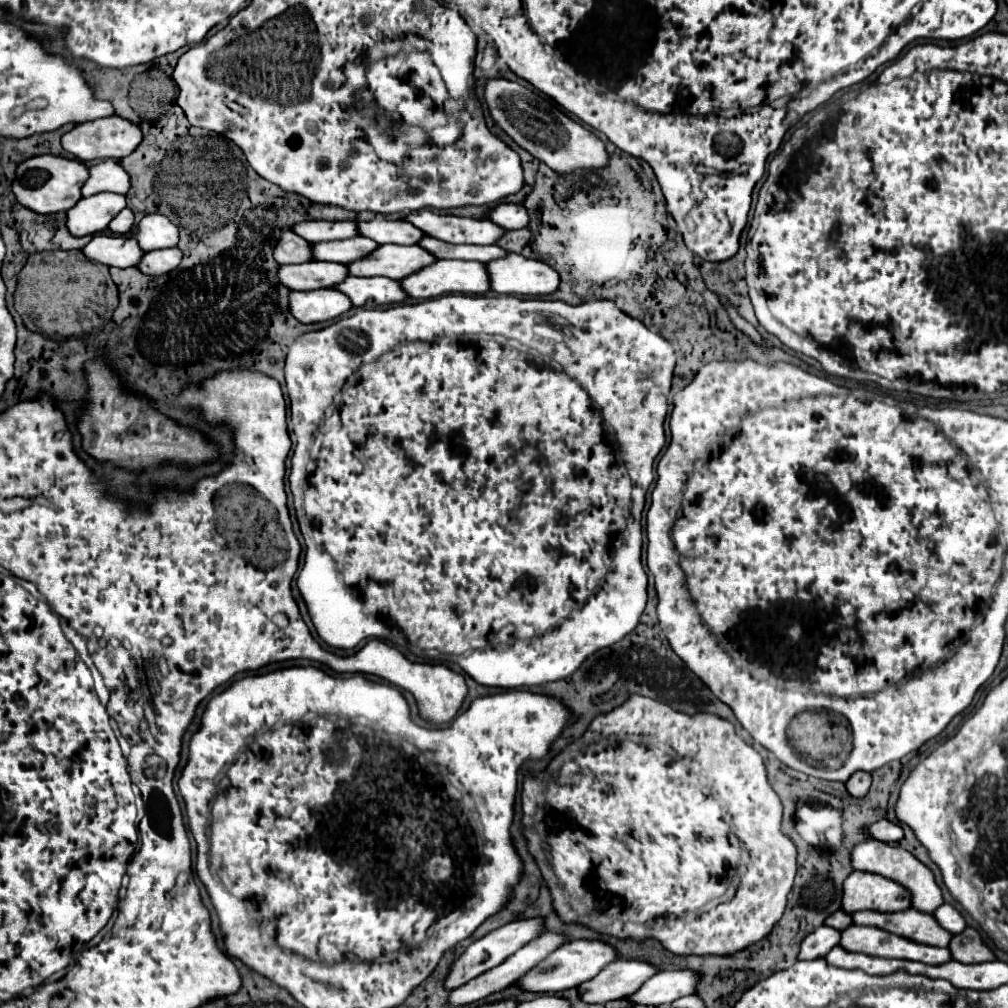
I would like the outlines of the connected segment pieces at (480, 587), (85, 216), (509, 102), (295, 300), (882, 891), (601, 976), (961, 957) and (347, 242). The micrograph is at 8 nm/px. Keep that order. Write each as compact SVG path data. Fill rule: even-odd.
M499 294L498 297L442 295L438 299L428 299L416 305L404 303L388 309L368 309L368 311L362 309L352 317L338 319L330 327L296 337L286 357L286 387L292 409L290 423L296 439L288 481L290 491L294 495L296 519L300 531L306 533L304 523L308 533L310 529L314 529L314 533L318 533L318 545L322 545L322 549L326 549L334 559L334 563L338 565L338 567L330 565L330 569L320 567L320 557L318 563L312 563L312 553L314 551L320 553L322 549L308 547L304 567L296 583L320 639L336 649L354 649L360 641L368 637L380 637L380 639L386 637L394 645L400 645L400 641L406 639L406 643L410 643L412 647L438 649L448 655L458 655L460 667L480 685L516 689L564 679L572 675L574 669L578 669L588 655L592 655L598 649L610 647L624 635L628 635L638 625L638 619L646 607L648 575L640 559L642 555L640 513L644 509L646 491L655 479L654 460L666 443L662 425L668 413L668 404L672 404L673 396L676 394L670 392L670 385L678 355L674 355L672 345L666 339L664 341L662 339L664 337L656 335L638 319L624 315L611 300L591 300L572 306L558 300L522 299L506 294ZM334 393L338 393L338 415L332 417L330 421L324 421L326 409L332 405L332 401L336 401Z
M98 193L92 197L84 197L68 211L66 227L74 237L100 233L124 207L124 195L116 193Z
M488 79L486 87L484 87L484 101L488 105L490 117L494 119L494 123L506 131L512 141L516 145L520 145L522 149L526 149L530 155L534 155L538 161L546 163L550 169L554 169L556 173L576 173L576 171L598 171L604 165L608 165L608 153L604 151L604 143L588 129L584 129L580 123L572 121L566 113L562 113L558 109L556 103L546 103L546 97L522 87L520 83L514 81L506 81L506 79Z
M316 289L316 291L292 291L288 309L300 323L320 323L330 321L350 309L350 299L336 289Z
M854 871L846 877L842 885L842 911L880 911L880 913L896 913L910 907L910 897L906 897L906 889L894 885L894 881L886 881L886 877L878 877L872 873Z
M612 961L594 979L578 985L578 993L584 1003L608 1003L636 993L654 973L656 969L640 961Z
M966 927L962 933L954 935L950 939L950 955L954 961L960 963L984 963L984 961L994 961L994 953L982 943L980 935L976 929Z
M350 237L342 241L320 241L320 243L312 243L312 259L348 265L350 261L362 259L368 253L372 253L374 247L378 245L374 245L374 241L366 237Z

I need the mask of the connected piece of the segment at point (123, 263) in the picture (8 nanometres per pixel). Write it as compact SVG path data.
M94 235L92 241L82 249L90 261L98 261L108 267L134 267L138 257L142 257L142 249L132 239L124 239L118 235Z

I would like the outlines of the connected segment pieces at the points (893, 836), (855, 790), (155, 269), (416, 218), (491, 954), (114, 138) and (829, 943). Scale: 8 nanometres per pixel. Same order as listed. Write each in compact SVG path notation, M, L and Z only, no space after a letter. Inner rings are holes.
M880 819L868 827L868 835L876 841L882 841L882 843L894 843L904 837L904 831L898 823L890 823L886 819Z
M856 771L848 781L846 781L846 789L852 797L864 797L870 789L870 783L872 783L872 777L870 773L866 771Z
M178 247L158 249L158 251L144 253L144 257L136 267L144 275L166 275L180 265L180 259L182 259L182 253L178 253Z
M420 209L404 217L404 221L418 227L424 235L450 243L494 245L502 237L502 229L486 219L466 219L454 215L440 215L430 209Z
M516 919L516 921L506 923L506 925L498 927L498 929L492 929L492 931L490 931L488 935L484 935L482 939L472 941L472 943L466 947L466 951L452 963L452 967L450 967L450 971L448 971L446 979L444 979L444 987L446 987L448 991L458 989L458 987L466 985L470 979L482 975L484 971L498 967L498 965L500 965L502 961L506 961L512 953L516 953L522 945L526 945L526 943L530 943L534 937L538 937L538 933L542 931L542 925L544 925L542 919Z
M112 115L76 125L62 137L62 147L80 161L94 161L108 157L124 159L138 147L140 141L142 131L134 123ZM78 153L82 153L82 157L78 157ZM94 153L98 153L100 157L92 157ZM104 153L110 155L104 157Z
M826 925L818 927L816 931L812 931L812 935L808 935L802 941L798 961L812 961L812 959L826 957L826 953L834 945L838 945L838 937L840 937L840 933L836 929L826 929Z

